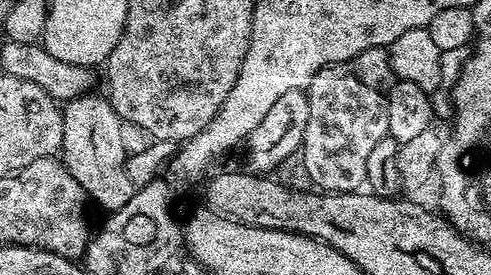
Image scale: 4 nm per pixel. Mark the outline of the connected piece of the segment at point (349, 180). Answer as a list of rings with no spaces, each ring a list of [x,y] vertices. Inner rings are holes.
[[[386,48],[367,49],[342,63],[331,63],[319,69],[309,82],[307,94],[311,105],[311,117],[307,117],[307,129],[303,133],[301,153],[307,165],[308,176],[313,187],[321,193],[334,191],[361,191],[366,186],[367,157],[375,149],[375,141],[386,138],[387,129],[387,96],[393,88],[395,76],[391,69],[389,52]]]

